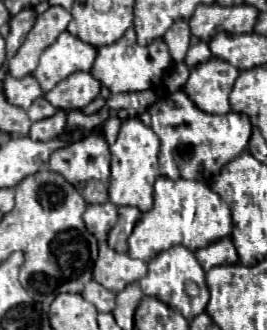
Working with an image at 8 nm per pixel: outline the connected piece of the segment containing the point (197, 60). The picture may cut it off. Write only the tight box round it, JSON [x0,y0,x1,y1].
[185,42,211,68]

